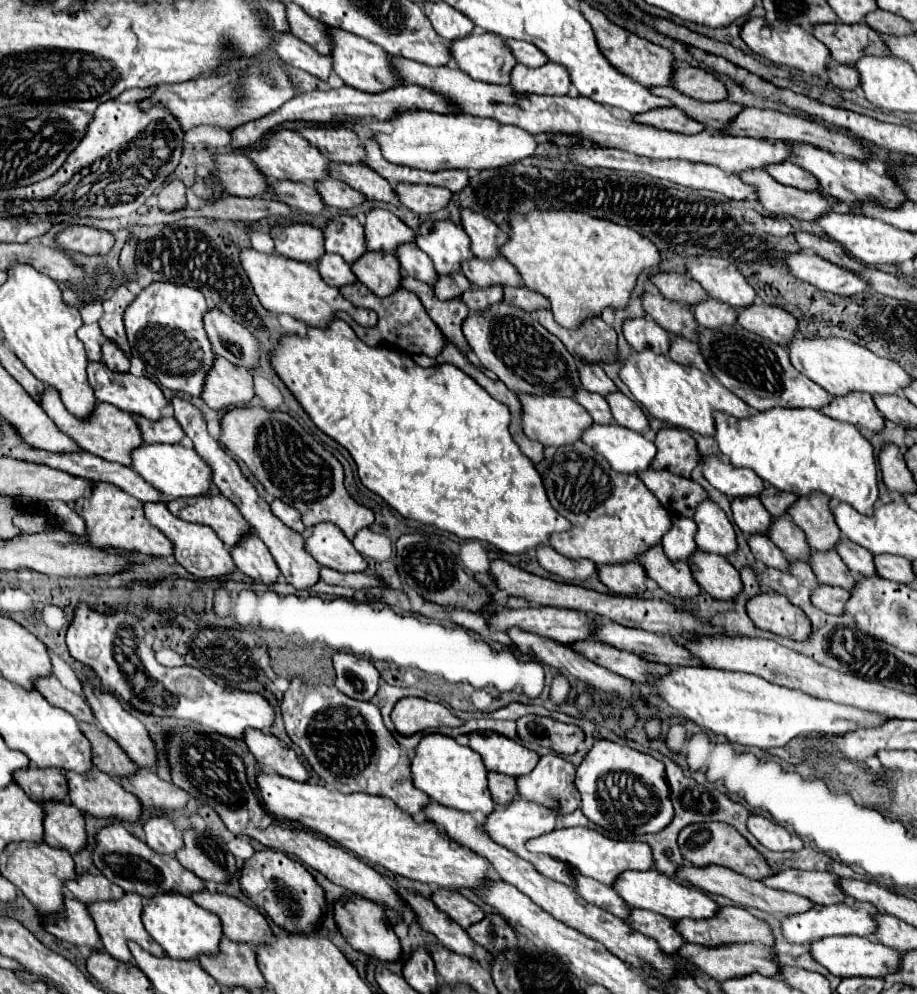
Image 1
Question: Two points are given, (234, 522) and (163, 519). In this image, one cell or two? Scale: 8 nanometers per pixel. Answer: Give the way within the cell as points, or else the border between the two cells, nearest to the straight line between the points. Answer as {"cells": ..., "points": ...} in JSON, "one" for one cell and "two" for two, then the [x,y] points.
{"cells":"two","points":[[167,504],[170,513],[178,519],[188,523],[197,523],[211,527],[214,533],[230,549]]}

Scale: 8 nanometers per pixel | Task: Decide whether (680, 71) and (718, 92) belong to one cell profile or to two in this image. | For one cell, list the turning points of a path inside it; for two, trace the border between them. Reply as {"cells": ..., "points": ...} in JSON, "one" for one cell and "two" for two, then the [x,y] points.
{"cells":"one","points":[[688,83]]}

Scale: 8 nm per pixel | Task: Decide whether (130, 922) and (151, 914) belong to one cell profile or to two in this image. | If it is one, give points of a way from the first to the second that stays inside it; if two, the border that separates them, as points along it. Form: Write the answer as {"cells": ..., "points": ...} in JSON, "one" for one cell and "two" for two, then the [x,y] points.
{"cells":"two","points":[[144,900],[144,908],[141,914],[142,923],[146,931],[154,938],[154,941],[165,951],[165,954]]}

